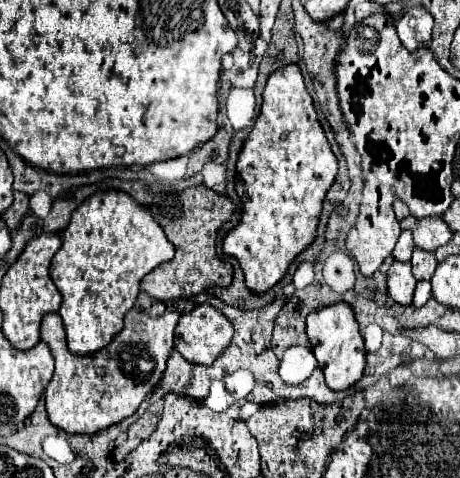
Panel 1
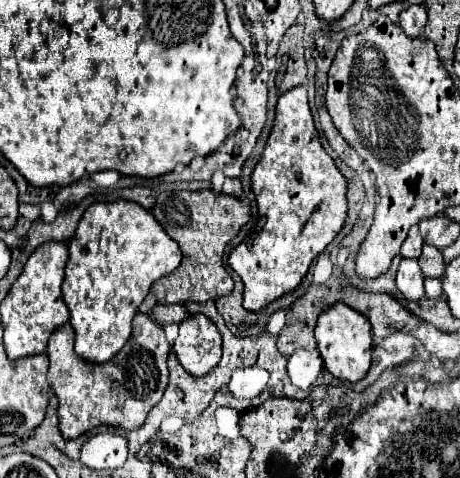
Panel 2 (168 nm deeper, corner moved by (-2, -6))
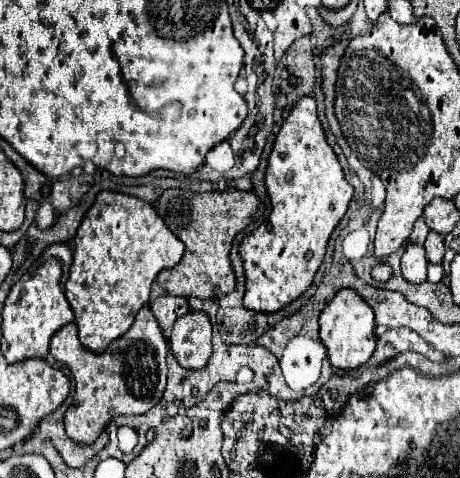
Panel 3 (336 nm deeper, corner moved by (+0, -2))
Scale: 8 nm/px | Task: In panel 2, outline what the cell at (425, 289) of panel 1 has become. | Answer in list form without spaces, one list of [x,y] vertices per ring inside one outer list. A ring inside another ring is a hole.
[[[426,279],[424,281],[424,291],[428,299],[438,299],[442,295],[442,287],[440,287],[440,279]]]

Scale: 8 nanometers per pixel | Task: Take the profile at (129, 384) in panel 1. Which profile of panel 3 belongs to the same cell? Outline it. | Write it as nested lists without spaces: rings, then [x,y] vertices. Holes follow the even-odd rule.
[[[148,305],[138,311],[130,331],[110,343],[104,353],[92,353],[82,347],[76,323],[68,323],[52,337],[50,355],[66,365],[76,379],[76,405],[66,411],[64,427],[68,437],[80,445],[94,443],[116,415],[148,413],[158,405],[166,387],[168,341]]]

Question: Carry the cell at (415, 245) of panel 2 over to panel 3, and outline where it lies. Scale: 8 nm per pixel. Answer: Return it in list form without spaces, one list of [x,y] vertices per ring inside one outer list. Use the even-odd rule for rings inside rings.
[[[420,217],[420,219],[416,221],[416,225],[414,225],[414,231],[412,231],[412,235],[410,235],[410,241],[414,241],[414,243],[424,243],[428,231],[430,231],[430,227],[428,227],[428,225],[424,223],[424,219]]]

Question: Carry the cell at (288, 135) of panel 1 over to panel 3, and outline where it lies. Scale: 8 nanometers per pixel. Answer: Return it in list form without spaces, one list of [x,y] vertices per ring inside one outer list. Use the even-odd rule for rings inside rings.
[[[312,97],[300,99],[298,107],[284,121],[268,159],[266,189],[272,201],[268,223],[260,225],[240,243],[246,271],[244,305],[256,313],[276,313],[312,285],[324,261],[328,239],[354,195],[352,185],[344,179],[336,153],[326,141]],[[288,173],[294,175],[292,183],[284,179]]]

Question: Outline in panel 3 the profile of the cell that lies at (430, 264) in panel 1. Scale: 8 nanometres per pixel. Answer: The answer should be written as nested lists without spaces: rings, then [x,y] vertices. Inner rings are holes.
[[[430,231],[428,237],[426,237],[426,257],[430,263],[442,263],[442,257],[444,257],[444,237],[436,231]]]

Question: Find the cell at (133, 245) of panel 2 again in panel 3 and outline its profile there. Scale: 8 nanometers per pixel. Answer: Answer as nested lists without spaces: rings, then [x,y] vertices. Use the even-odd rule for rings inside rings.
[[[100,191],[74,237],[74,261],[70,267],[70,277],[66,281],[66,299],[76,315],[80,343],[94,353],[106,351],[114,339],[122,337],[130,329],[136,313],[148,303],[150,287],[156,275],[162,269],[174,267],[182,259],[182,255],[184,245],[166,227],[164,219],[160,219],[156,209],[148,201],[118,191]]]

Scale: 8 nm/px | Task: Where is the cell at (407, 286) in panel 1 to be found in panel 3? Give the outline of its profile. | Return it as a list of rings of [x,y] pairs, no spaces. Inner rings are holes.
[[[408,243],[404,255],[402,255],[402,275],[410,283],[424,283],[426,281],[426,253],[424,245]]]

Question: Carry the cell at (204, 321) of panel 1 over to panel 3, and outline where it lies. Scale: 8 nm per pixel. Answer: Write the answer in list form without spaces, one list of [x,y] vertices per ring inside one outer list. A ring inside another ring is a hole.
[[[188,311],[178,317],[170,333],[170,349],[186,369],[206,367],[212,353],[212,325],[204,311]]]

